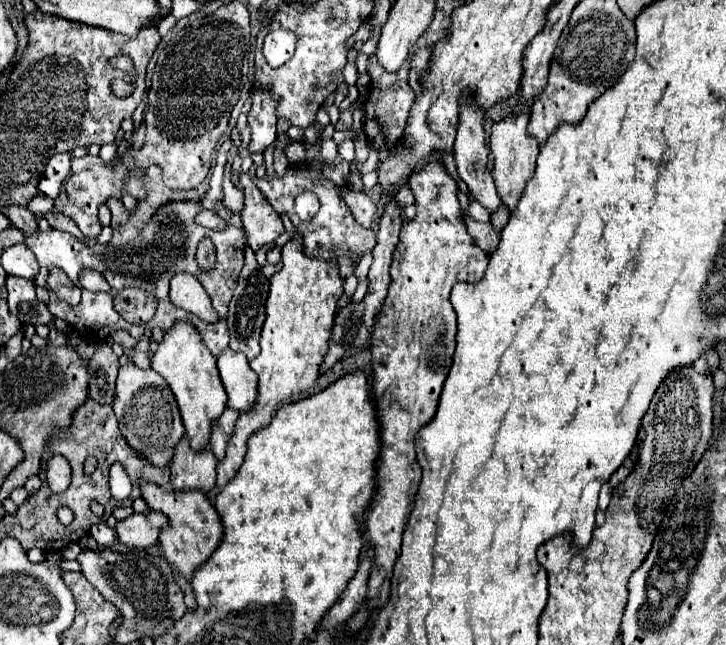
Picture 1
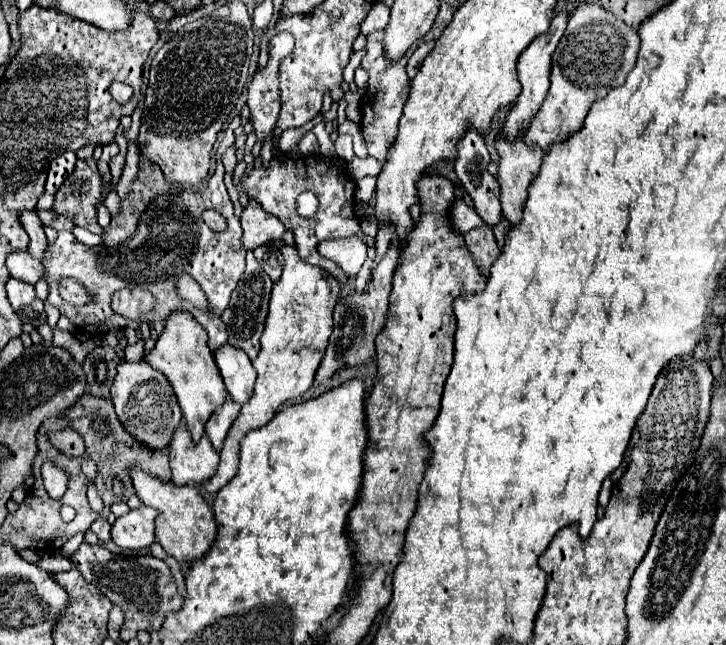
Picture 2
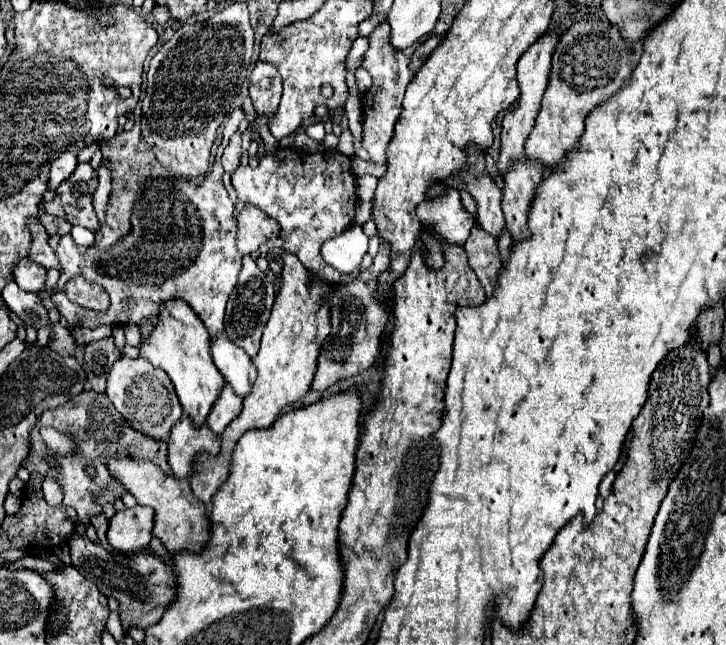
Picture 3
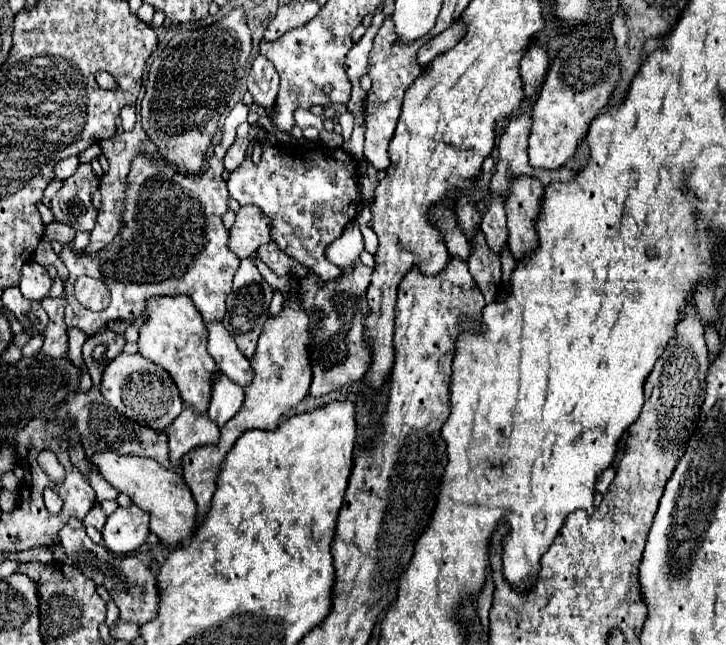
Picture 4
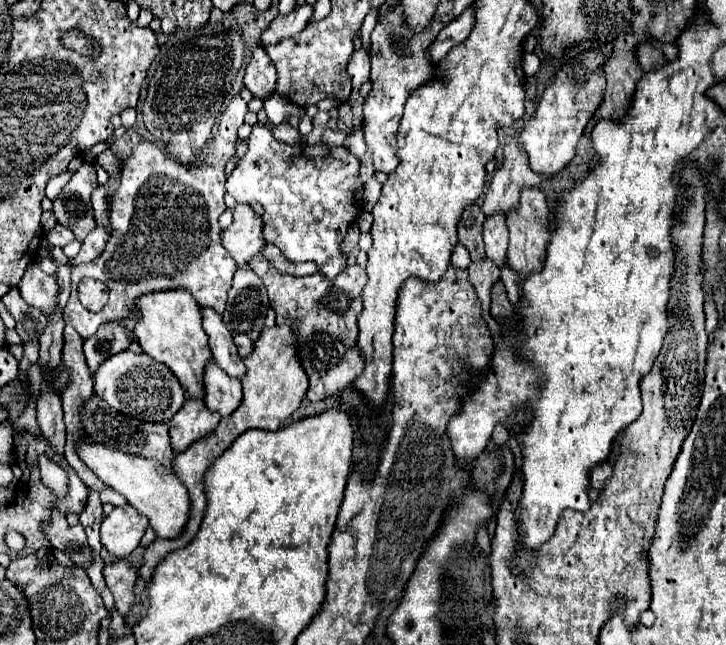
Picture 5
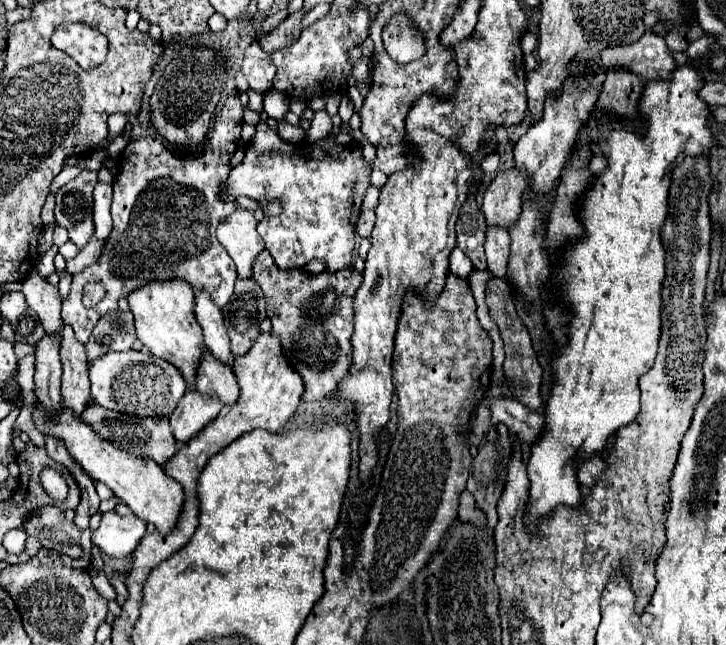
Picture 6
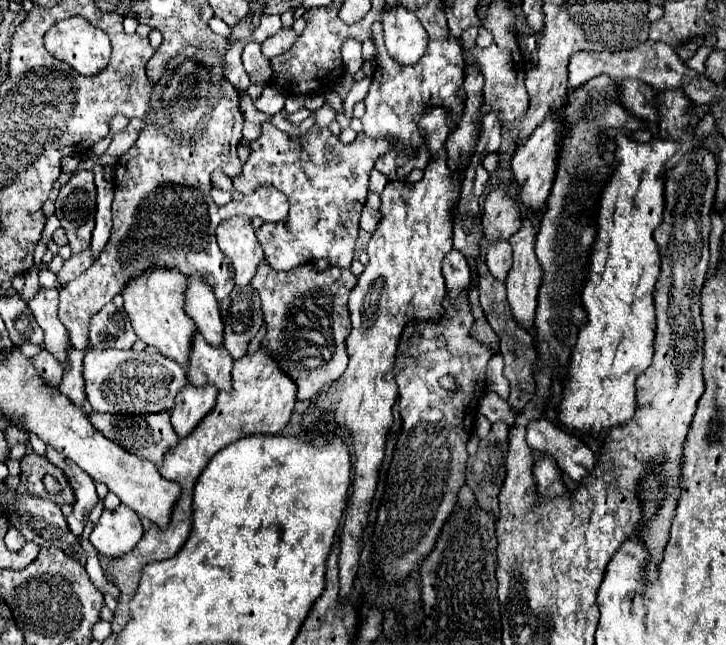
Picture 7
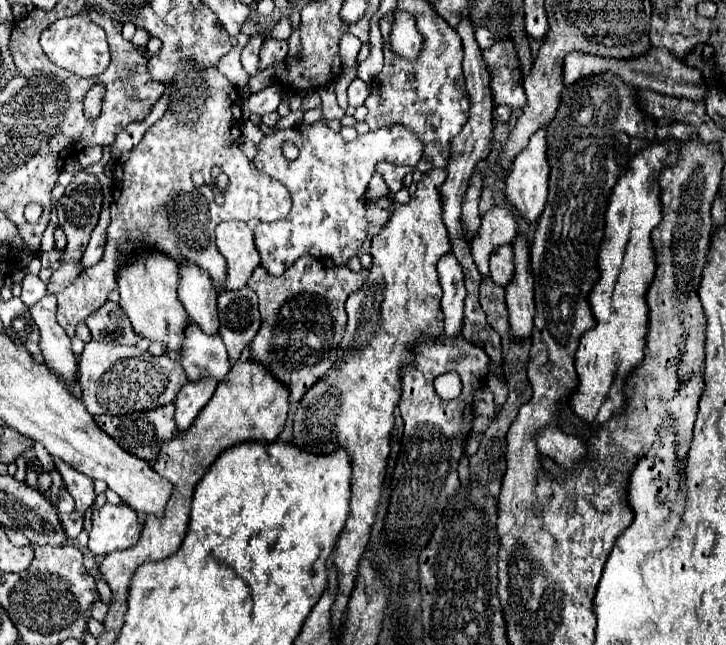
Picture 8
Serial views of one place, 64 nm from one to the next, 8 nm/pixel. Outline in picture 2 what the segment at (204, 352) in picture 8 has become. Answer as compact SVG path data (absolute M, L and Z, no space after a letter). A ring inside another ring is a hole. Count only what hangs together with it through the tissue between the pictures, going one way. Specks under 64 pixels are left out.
M228 396L224 406L220 410L214 412L214 416L208 420L206 424L206 434L212 442L212 446L220 452L222 450L222 442L228 434L228 430L232 428L232 422L238 418L238 412L240 412L240 406L238 404L232 404L232 398Z

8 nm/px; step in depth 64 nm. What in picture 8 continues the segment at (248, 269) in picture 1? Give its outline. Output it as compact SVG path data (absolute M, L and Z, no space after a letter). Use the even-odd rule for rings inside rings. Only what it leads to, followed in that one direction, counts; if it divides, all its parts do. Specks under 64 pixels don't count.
M252 288L228 290L218 296L220 336L232 360L238 360L242 350L254 340L260 330L258 296Z

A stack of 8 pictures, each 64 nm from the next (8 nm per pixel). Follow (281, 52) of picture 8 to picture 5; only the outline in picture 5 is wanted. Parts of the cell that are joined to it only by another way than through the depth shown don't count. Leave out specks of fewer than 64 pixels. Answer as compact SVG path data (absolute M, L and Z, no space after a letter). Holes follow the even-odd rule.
M304 4L304 6L298 6L294 8L290 14L286 16L276 16L268 30L262 34L262 42L264 44L276 44L278 40L286 38L286 36L296 36L298 32L304 30L304 26L308 24L310 16L314 12L314 6L310 4Z

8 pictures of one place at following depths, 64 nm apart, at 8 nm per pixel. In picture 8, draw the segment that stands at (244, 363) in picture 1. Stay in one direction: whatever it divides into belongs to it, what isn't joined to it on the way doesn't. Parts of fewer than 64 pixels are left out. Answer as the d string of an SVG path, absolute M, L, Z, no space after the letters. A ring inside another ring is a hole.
M180 264L180 276L182 282L178 288L178 296L184 304L186 314L200 326L204 334L216 336L220 328L216 306L218 292L208 280L208 274L200 272L200 268L192 268L192 264Z

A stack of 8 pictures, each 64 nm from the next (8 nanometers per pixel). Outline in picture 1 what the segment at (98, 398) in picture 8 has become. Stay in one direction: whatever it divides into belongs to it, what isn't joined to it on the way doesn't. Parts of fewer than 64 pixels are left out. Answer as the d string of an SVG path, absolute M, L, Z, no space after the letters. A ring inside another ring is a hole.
M134 364L122 366L116 380L114 414L118 418L120 434L126 438L130 448L134 448L158 468L166 468L172 462L174 448L184 436L184 426L174 394L158 372L154 372L152 368L142 370Z

